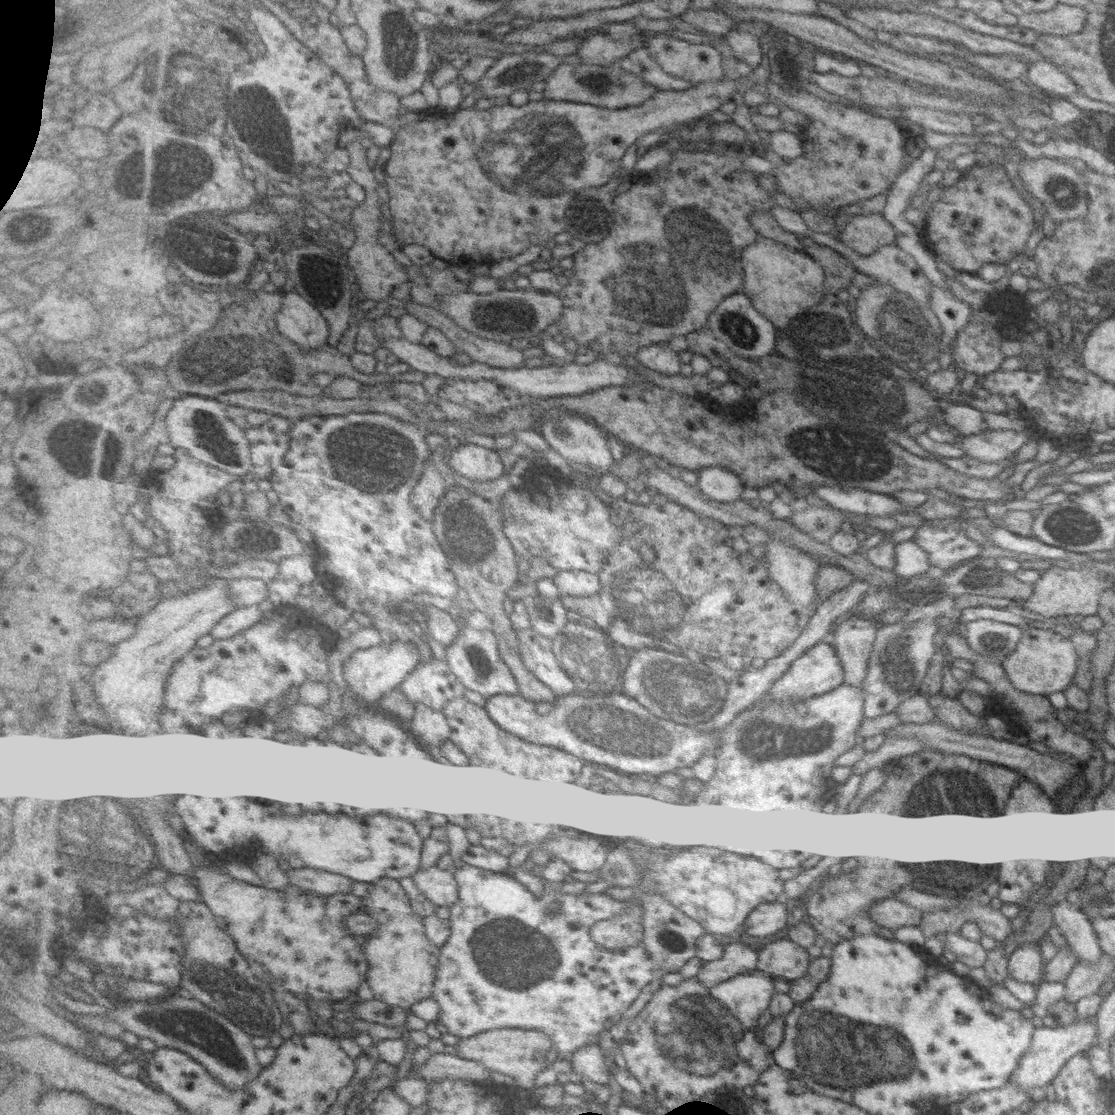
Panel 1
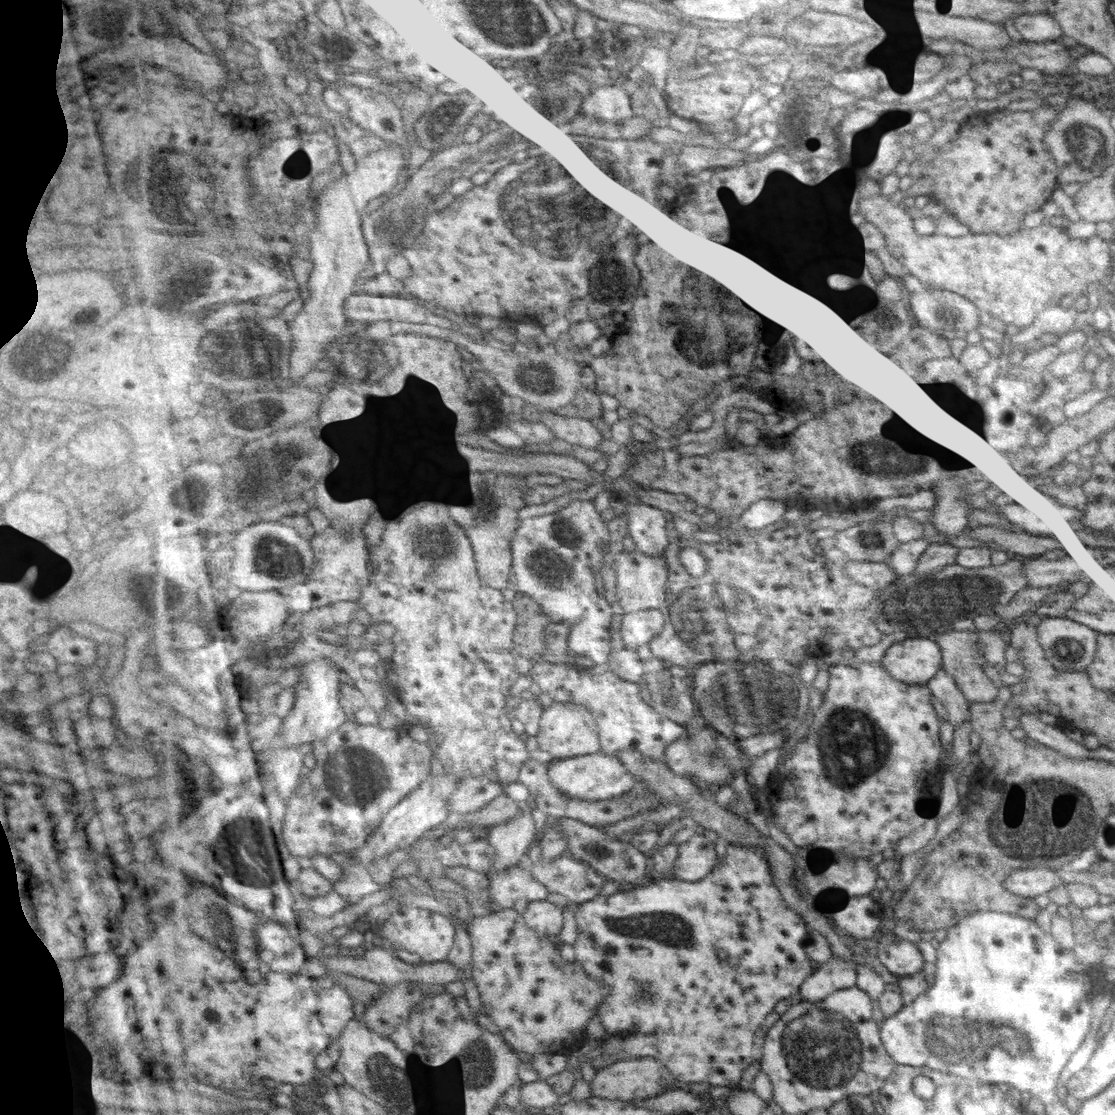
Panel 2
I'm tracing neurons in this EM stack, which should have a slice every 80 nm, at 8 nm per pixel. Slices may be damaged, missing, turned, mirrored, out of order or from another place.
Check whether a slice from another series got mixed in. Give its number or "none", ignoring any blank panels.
none

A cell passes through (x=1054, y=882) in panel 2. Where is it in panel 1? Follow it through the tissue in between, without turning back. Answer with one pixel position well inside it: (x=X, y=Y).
(x=892, y=914)

